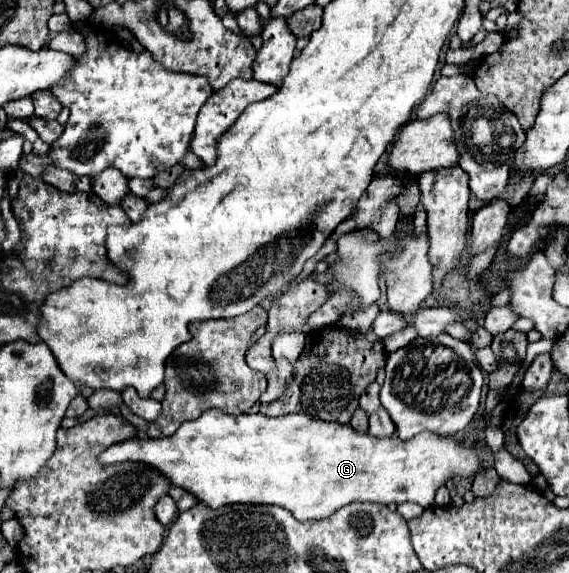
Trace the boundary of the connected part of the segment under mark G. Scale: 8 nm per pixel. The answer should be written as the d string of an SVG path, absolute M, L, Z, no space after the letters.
M207 409L199 419L193 419L193 421L185 421L173 435L169 437L161 437L161 439L143 439L143 441L137 441L137 437L133 439L127 439L127 441L121 441L121 443L115 443L111 449L105 449L101 455L99 455L99 463L103 465L113 465L113 463L121 463L121 461L135 461L135 463L145 463L153 469L157 469L163 477L167 477L171 481L171 485L175 487L181 487L185 489L187 493L191 493L199 503L211 507L211 509L217 509L217 507L223 507L223 505L235 505L235 503L253 503L253 505L279 505L287 511L293 513L295 519L299 521L307 521L307 519L327 519L329 515L333 515L337 509L341 509L343 505L347 503L353 503L353 501L373 501L373 503L383 503L383 505L389 505L389 503L405 503L405 501L411 501L411 503L419 503L421 507L433 507L433 497L435 497L435 491L445 485L449 479L453 477L473 477L477 475L483 465L477 457L477 449L471 445L467 447L465 443L459 443L455 437L439 437L435 433L419 433L407 441L401 441L397 439L397 435L391 435L391 437L385 437L385 439L377 439L377 437L369 437L367 433L355 433L351 425L341 425L341 423L327 423L327 421L315 421L307 415L285 415L285 417L265 417L261 413L257 415L237 415L237 417L231 417L219 409Z

